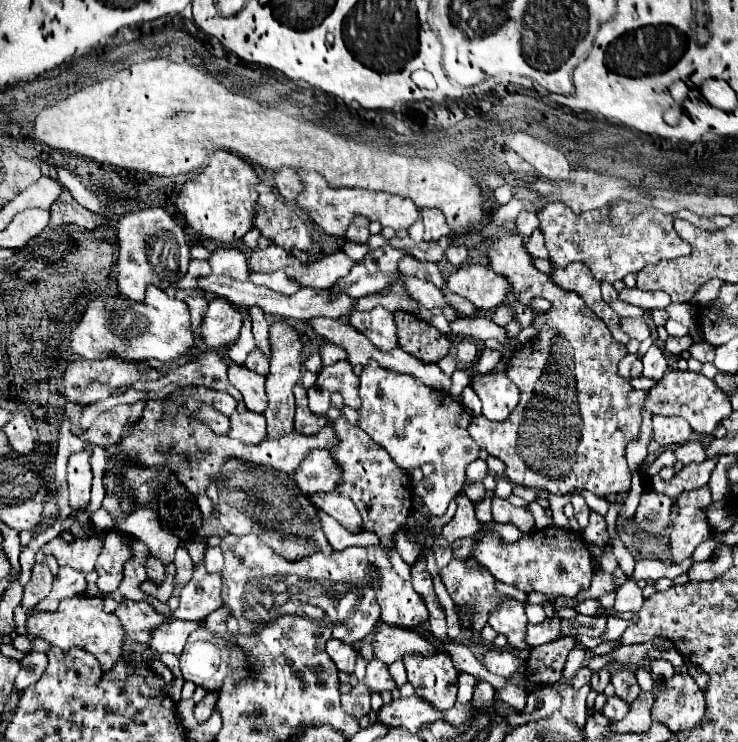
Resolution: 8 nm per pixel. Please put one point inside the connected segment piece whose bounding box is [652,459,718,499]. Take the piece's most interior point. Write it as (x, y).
(692, 476)

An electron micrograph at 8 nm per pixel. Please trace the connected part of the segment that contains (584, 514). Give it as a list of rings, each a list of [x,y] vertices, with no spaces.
[[[576,493],[576,495],[570,499],[570,503],[574,505],[574,517],[576,517],[576,521],[580,523],[582,529],[586,529],[586,527],[588,527],[588,517],[590,517],[590,507],[586,505],[584,497]]]

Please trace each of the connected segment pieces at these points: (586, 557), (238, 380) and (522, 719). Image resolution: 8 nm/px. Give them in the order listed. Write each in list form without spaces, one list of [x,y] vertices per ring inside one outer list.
[[[557,526],[546,527],[532,535],[522,535],[516,543],[500,543],[498,535],[484,535],[474,549],[474,557],[496,575],[498,581],[514,585],[522,591],[538,593],[580,593],[590,587],[594,561],[588,546],[575,531]]]
[[[235,363],[227,369],[227,376],[242,394],[246,407],[252,412],[263,414],[267,407],[265,377]]]
[[[536,687],[536,689],[532,689],[532,695],[528,695],[526,709],[522,709],[522,711],[506,709],[502,703],[494,701],[494,709],[508,715],[508,721],[512,725],[524,725],[524,723],[530,723],[530,721],[544,719],[544,717],[552,715],[554,711],[558,711],[560,707],[561,697],[554,691],[554,687]]]

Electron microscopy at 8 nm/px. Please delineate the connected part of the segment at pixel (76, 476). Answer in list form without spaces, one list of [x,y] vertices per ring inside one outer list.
[[[80,451],[68,461],[68,501],[70,507],[80,513],[90,505],[90,487],[92,487],[92,469],[90,453]]]

